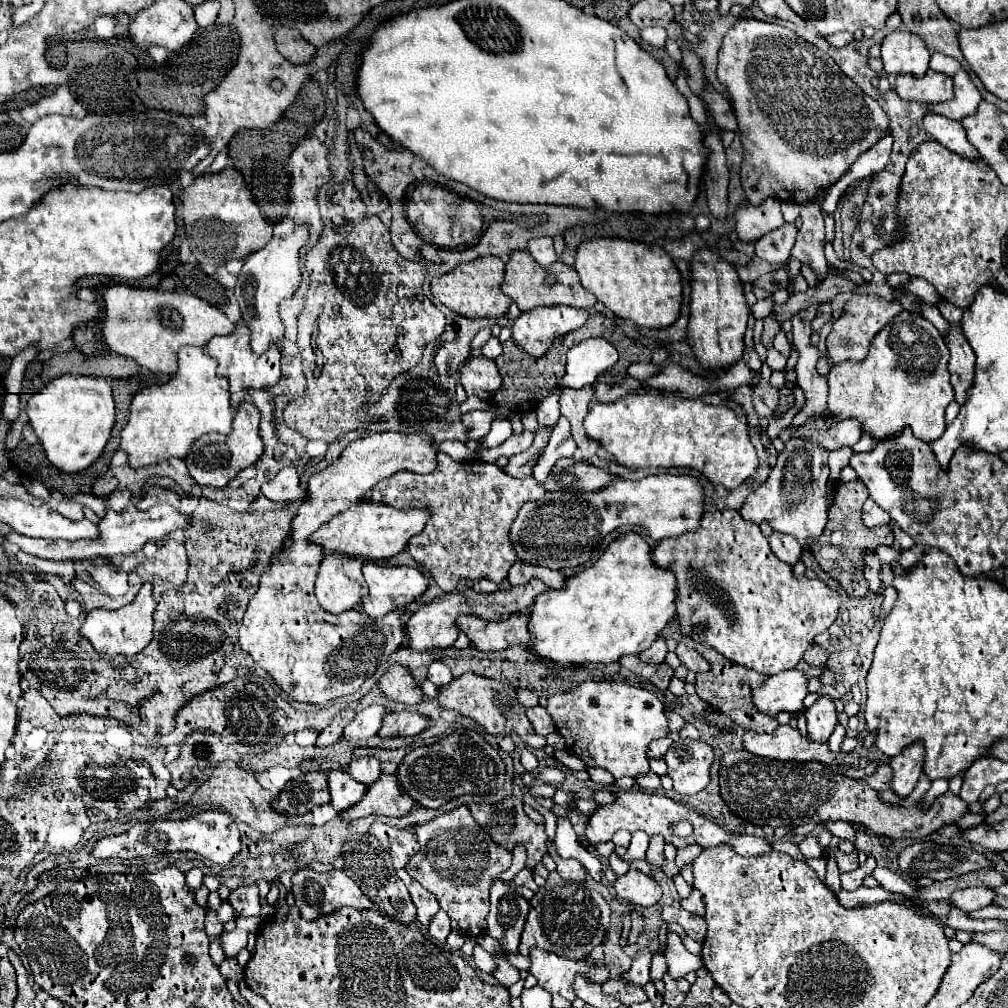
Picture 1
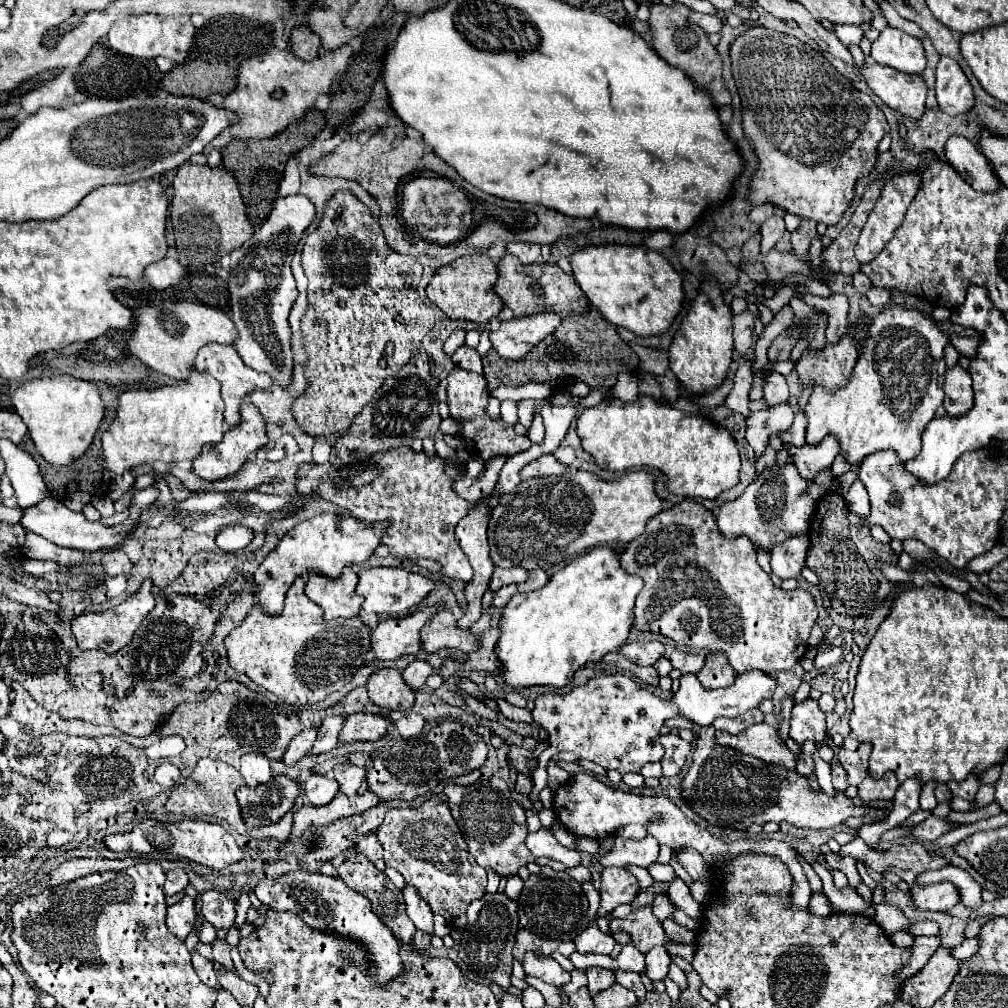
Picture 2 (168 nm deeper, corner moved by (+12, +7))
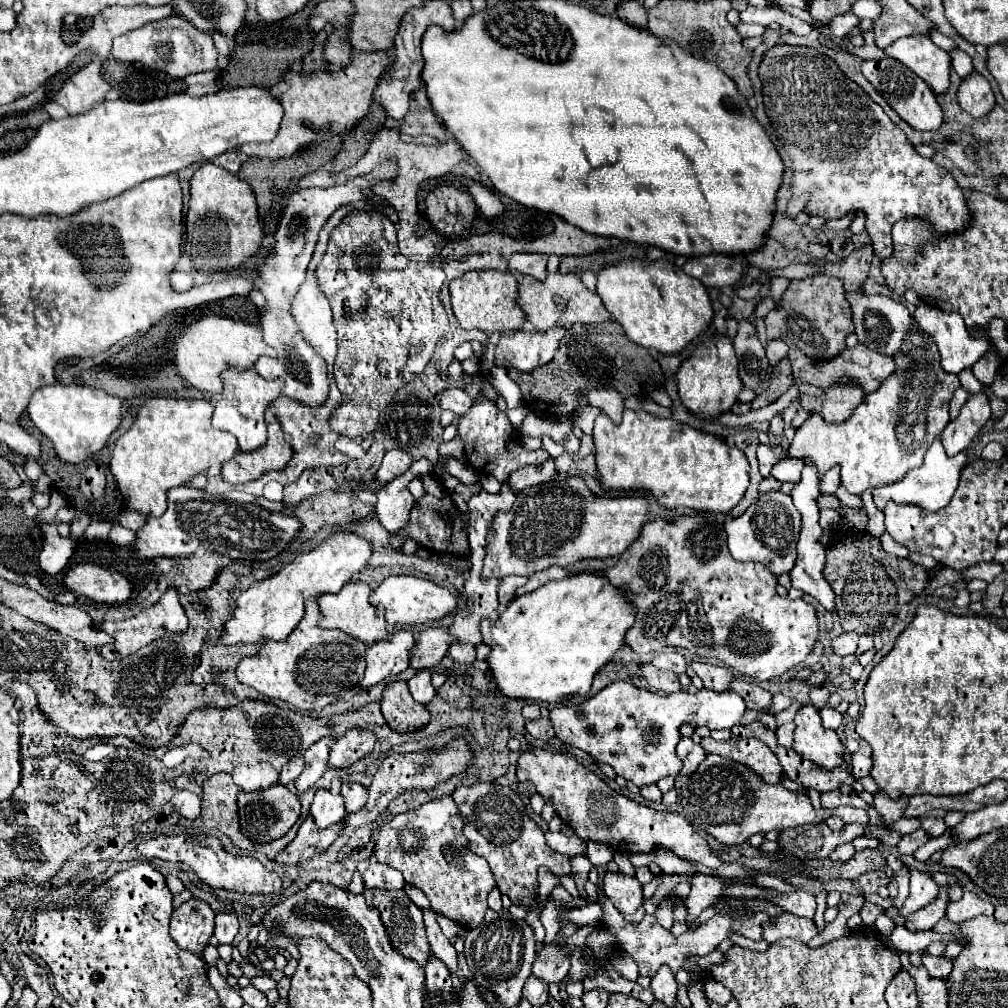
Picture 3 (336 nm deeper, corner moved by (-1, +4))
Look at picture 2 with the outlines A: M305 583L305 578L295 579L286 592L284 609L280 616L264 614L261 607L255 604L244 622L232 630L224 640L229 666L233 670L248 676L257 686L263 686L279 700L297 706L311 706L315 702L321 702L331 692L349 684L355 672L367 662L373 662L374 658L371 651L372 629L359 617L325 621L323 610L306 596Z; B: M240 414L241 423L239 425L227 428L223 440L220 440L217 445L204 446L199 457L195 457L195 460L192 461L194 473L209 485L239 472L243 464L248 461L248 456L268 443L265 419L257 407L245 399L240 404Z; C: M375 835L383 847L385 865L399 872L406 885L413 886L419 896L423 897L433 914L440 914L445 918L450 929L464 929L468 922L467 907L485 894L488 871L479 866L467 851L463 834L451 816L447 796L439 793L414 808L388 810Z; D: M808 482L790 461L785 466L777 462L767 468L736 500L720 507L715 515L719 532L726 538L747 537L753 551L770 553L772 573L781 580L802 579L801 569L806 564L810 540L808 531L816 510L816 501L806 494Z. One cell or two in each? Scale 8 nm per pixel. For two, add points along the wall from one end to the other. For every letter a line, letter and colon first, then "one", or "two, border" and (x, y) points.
A: one
B: one
C: one
D: two, border (806, 534), (795, 534), (784, 539), (777, 543), (770, 550), (770, 553)

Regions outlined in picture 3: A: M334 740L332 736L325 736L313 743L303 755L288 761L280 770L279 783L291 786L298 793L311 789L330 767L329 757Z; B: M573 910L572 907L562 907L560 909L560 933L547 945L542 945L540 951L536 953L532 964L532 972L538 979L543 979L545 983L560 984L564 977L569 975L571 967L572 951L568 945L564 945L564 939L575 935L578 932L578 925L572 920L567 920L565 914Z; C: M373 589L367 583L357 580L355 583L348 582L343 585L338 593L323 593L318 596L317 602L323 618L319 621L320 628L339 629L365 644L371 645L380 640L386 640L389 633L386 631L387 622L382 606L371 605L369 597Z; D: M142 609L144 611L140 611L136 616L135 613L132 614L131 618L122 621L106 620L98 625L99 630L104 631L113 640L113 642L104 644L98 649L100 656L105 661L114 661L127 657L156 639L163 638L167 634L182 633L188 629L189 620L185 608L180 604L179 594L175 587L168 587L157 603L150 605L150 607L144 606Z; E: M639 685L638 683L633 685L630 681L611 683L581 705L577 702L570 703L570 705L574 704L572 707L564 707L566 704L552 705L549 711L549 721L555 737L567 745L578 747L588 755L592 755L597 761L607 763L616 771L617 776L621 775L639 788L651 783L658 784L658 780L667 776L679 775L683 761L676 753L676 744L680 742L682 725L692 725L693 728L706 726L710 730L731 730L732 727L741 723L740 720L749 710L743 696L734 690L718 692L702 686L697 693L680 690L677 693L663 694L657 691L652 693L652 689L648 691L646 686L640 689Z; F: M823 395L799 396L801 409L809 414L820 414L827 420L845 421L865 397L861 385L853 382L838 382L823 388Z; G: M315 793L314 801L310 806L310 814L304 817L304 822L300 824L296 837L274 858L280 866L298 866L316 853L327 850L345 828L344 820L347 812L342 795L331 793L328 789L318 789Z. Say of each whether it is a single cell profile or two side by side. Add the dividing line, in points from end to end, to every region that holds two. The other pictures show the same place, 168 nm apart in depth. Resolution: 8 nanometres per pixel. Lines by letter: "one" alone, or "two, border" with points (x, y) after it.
A: two, border (303, 755), (303, 771), (292, 782), (291, 786)
B: one
C: one
D: one
E: one
F: one
G: two, border (309, 814), (320, 828), (325, 828), (338, 820), (343, 821)

